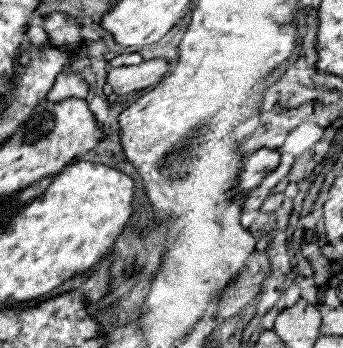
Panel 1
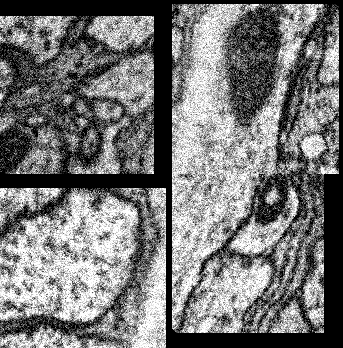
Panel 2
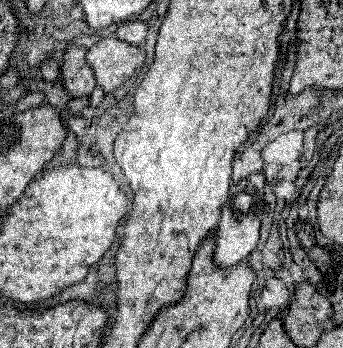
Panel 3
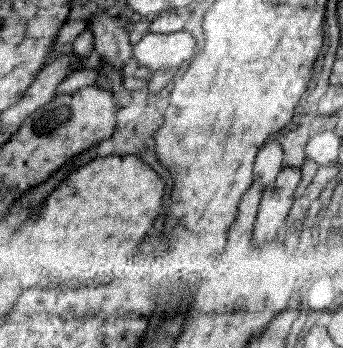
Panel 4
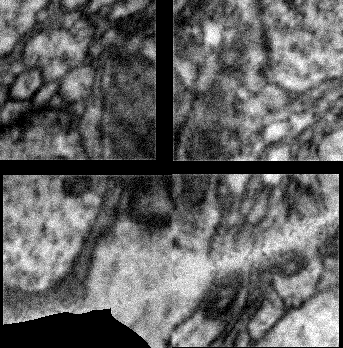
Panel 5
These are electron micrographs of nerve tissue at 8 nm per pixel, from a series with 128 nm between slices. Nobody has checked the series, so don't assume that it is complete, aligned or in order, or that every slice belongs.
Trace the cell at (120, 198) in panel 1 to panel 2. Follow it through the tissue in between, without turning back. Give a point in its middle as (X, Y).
(66, 270)

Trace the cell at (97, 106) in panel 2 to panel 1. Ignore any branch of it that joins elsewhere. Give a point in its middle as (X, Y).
(64, 31)

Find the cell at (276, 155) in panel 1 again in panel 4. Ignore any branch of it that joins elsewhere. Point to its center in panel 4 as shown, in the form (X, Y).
(279, 196)

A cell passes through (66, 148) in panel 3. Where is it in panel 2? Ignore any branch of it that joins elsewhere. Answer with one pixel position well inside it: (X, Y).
(91, 140)

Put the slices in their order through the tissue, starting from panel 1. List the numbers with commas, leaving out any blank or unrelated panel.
1, 4, 3, 2, 5

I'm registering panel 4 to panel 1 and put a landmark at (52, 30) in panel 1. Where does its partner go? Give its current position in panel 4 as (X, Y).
(95, 17)

